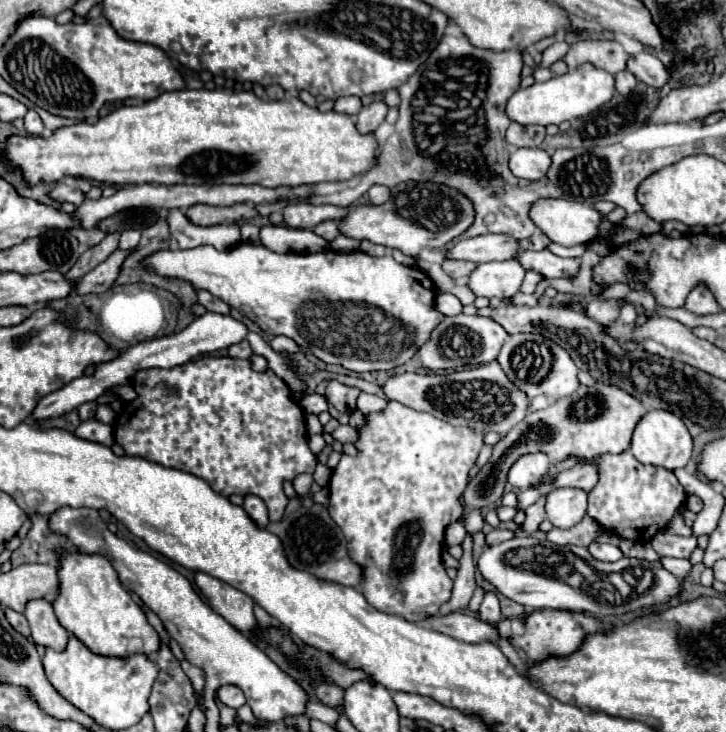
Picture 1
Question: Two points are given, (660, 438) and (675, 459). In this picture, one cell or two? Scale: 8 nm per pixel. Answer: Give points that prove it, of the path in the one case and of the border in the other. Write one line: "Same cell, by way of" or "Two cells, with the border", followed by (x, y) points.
Same cell, by way of (673, 454)

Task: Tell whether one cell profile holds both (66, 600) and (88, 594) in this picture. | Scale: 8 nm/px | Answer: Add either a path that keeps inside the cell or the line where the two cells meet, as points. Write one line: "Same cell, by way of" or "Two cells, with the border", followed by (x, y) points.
Same cell, by way of (77, 594)

